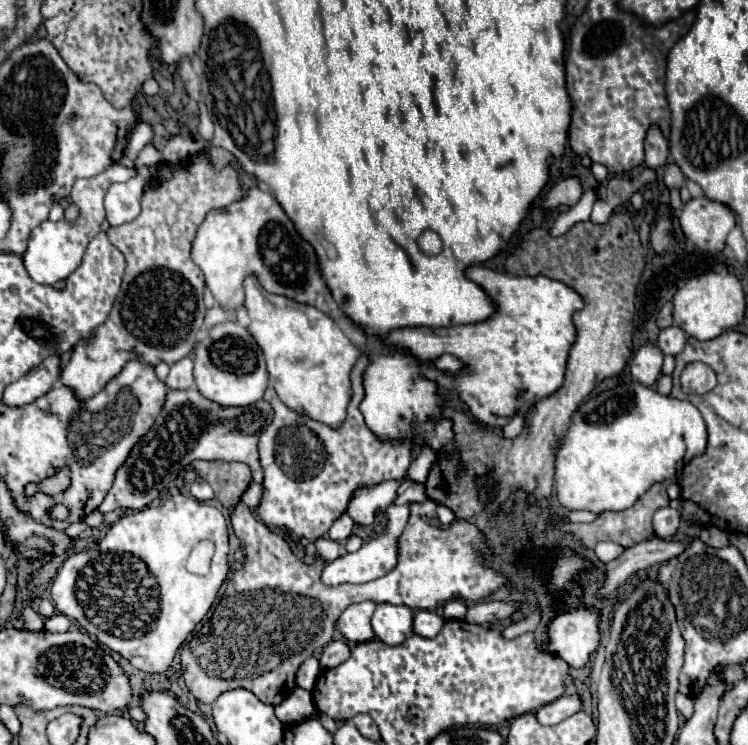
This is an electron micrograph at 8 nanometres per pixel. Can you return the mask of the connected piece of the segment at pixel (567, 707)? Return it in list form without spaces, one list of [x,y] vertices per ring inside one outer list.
[[[573,694],[573,696],[561,696],[557,698],[555,702],[551,704],[545,704],[537,710],[537,720],[541,724],[559,724],[563,722],[565,718],[573,716],[575,712],[579,712],[583,708],[583,700],[579,694]]]

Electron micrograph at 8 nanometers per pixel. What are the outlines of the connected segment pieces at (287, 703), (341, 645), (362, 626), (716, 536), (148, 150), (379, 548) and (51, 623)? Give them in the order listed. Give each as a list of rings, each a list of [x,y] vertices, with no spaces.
[[[297,686],[293,690],[293,694],[283,700],[283,704],[275,706],[275,714],[285,726],[291,726],[291,724],[297,724],[299,720],[317,718],[319,710],[315,708],[313,694],[309,690]]]
[[[329,642],[325,648],[323,648],[323,654],[321,654],[321,660],[319,660],[319,668],[321,670],[327,670],[327,668],[333,668],[333,666],[339,666],[341,662],[345,662],[349,658],[349,646],[345,642]]]
[[[357,602],[351,604],[337,620],[337,630],[351,642],[367,642],[373,640],[373,628],[371,628],[371,616],[373,616],[375,604],[373,602]]]
[[[707,526],[707,528],[703,528],[699,538],[701,538],[707,546],[711,546],[711,548],[723,548],[723,546],[727,546],[727,544],[729,544],[727,534],[725,534],[723,530],[715,528],[715,526]]]
[[[147,144],[145,150],[141,150],[139,158],[135,160],[135,166],[143,166],[143,164],[147,164],[147,166],[155,166],[155,164],[159,164],[161,160],[163,160],[163,158],[161,158],[161,152],[159,152],[153,144]]]
[[[387,516],[387,520],[389,520],[389,526],[385,528],[383,534],[379,534],[377,538],[365,542],[357,552],[345,554],[345,556],[329,562],[327,568],[321,574],[321,580],[325,584],[329,584],[329,586],[337,586],[337,584],[345,584],[345,582],[349,582],[349,584],[365,584],[365,582],[371,582],[375,578],[385,576],[387,572],[391,572],[391,568],[395,568],[395,564],[397,564],[397,540],[399,540],[407,520],[397,522],[397,518],[391,520],[391,516]]]
[[[51,616],[45,620],[45,630],[49,632],[67,632],[71,622],[65,616]]]

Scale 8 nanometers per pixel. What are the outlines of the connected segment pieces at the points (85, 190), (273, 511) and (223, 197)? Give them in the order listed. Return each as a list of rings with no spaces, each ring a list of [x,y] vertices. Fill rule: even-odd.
[[[111,164],[111,168],[107,168],[105,172],[93,176],[93,178],[77,180],[72,188],[70,200],[79,207],[79,216],[73,222],[45,220],[43,224],[39,224],[31,232],[29,246],[27,246],[25,254],[23,254],[23,262],[25,262],[25,268],[27,268],[29,276],[37,284],[55,284],[57,280],[67,278],[81,264],[87,244],[99,232],[99,226],[105,220],[103,198],[105,198],[109,186],[115,184],[115,182],[127,182],[131,176],[135,176],[135,170],[129,170],[129,168],[121,166],[121,164]]]
[[[348,319],[337,320],[342,332],[362,351],[363,356],[359,358],[357,366],[353,368],[351,380],[353,380],[353,400],[347,410],[347,420],[339,430],[333,430],[321,422],[315,422],[307,416],[301,416],[293,410],[289,410],[273,388],[265,390],[265,400],[271,402],[275,410],[275,418],[271,426],[261,434],[259,440],[259,456],[261,466],[265,472],[263,482],[263,500],[259,504],[259,516],[267,526],[283,526],[297,536],[303,536],[307,540],[317,540],[323,534],[329,532],[331,524],[345,512],[355,488],[377,484],[383,480],[401,480],[411,464],[411,440],[379,440],[363,420],[363,414],[359,410],[359,404],[363,400],[363,372],[369,366],[370,347],[362,332],[356,330]],[[346,328],[347,329],[343,329]],[[283,424],[295,424],[297,430],[297,442],[305,442],[305,446],[315,446],[315,474],[307,472],[305,466],[301,466],[303,476],[301,480],[287,480],[279,468],[275,468],[275,432],[283,428]]]
[[[197,154],[187,166],[175,168],[171,178],[157,178],[157,184],[143,192],[141,214],[133,222],[113,226],[107,230],[107,238],[111,240],[111,244],[115,244],[115,248],[119,248],[119,252],[123,252],[127,266],[119,296],[115,298],[113,310],[109,312],[107,320],[99,328],[95,328],[95,332],[87,340],[81,340],[75,346],[69,364],[61,370],[61,382],[73,388],[79,400],[87,400],[93,394],[97,394],[111,378],[115,378],[121,372],[121,368],[129,360],[141,360],[151,366],[157,366],[161,360],[167,364],[175,364],[193,350],[195,334],[203,326],[205,316],[205,280],[199,266],[191,260],[191,242],[209,210],[225,208],[227,204],[233,204],[241,198],[243,192],[235,168],[225,166],[221,170],[215,170],[213,162],[207,156]]]

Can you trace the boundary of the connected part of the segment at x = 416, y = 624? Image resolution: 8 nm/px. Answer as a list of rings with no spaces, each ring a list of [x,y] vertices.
[[[417,610],[415,620],[413,620],[413,632],[423,638],[433,638],[439,634],[443,622],[445,620],[439,614],[433,614],[429,610]]]

